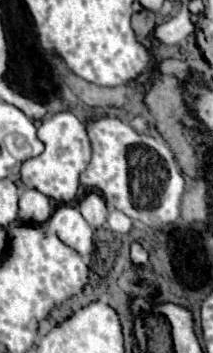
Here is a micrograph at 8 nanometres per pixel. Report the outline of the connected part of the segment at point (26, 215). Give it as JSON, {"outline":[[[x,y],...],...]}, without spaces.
{"outline":[[[22,189],[20,193],[20,219],[26,223],[44,223],[52,215],[52,203],[50,197],[36,189]]]}

